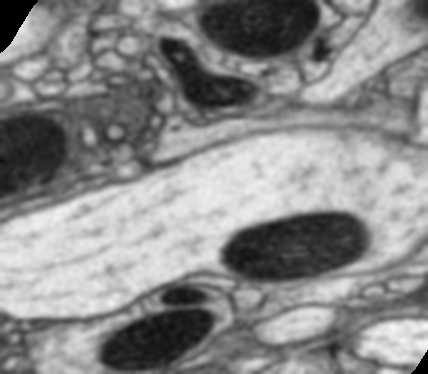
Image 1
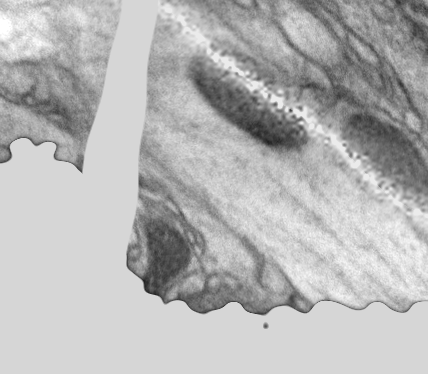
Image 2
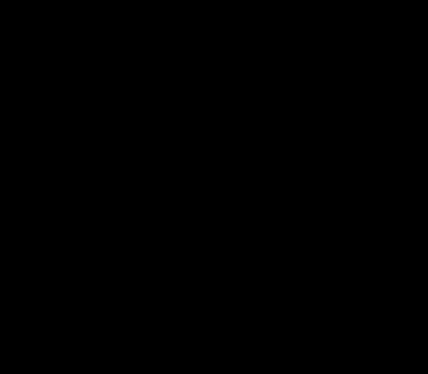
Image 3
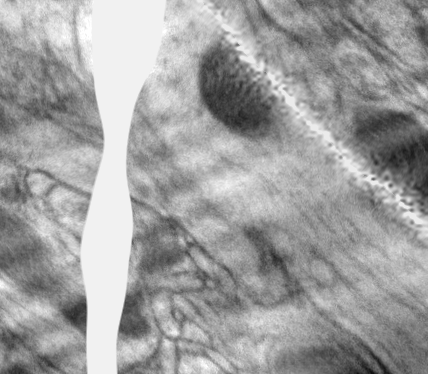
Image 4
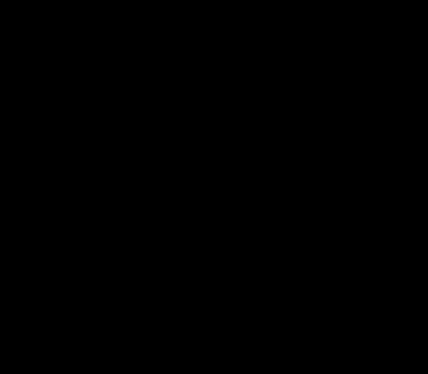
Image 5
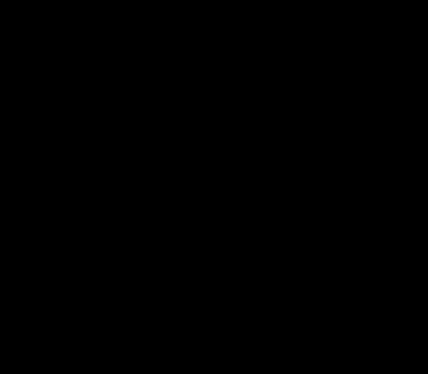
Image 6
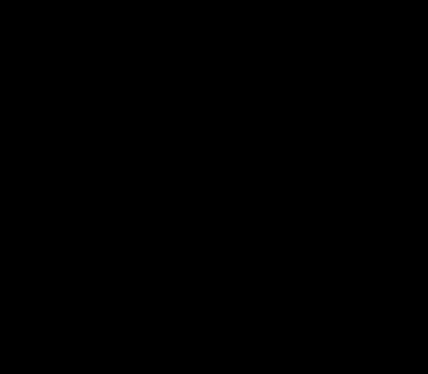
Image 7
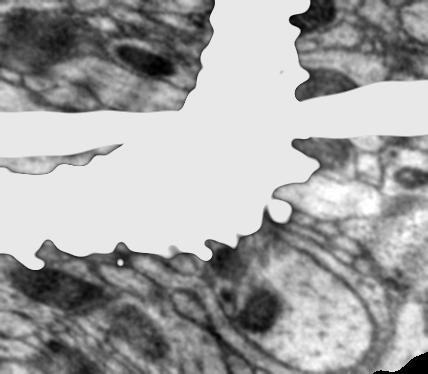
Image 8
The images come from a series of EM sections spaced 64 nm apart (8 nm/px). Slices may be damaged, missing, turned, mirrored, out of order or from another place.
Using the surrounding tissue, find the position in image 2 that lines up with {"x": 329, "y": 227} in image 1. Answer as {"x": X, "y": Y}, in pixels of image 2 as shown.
{"x": 215, "y": 79}

